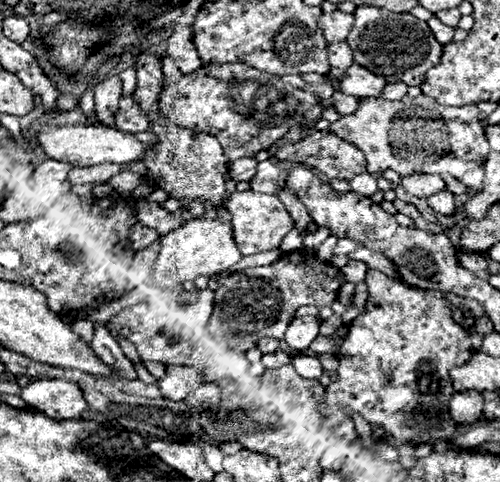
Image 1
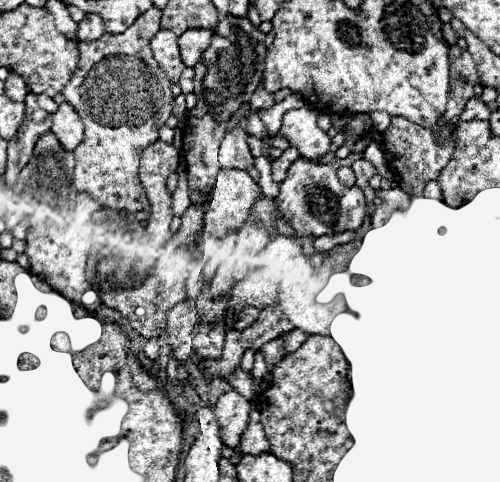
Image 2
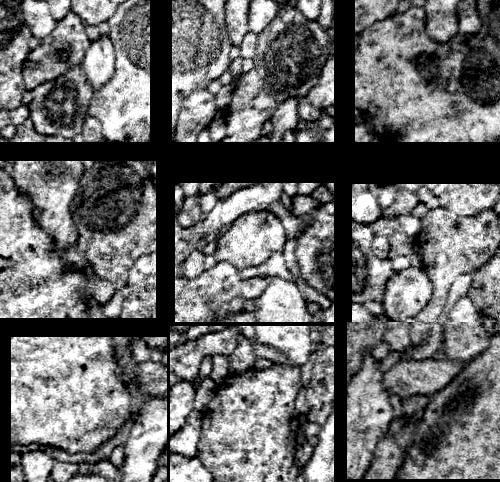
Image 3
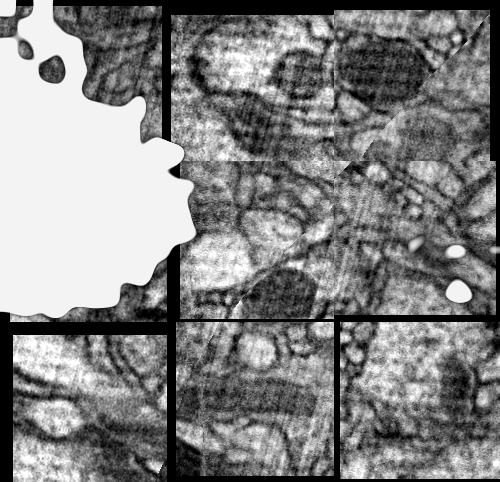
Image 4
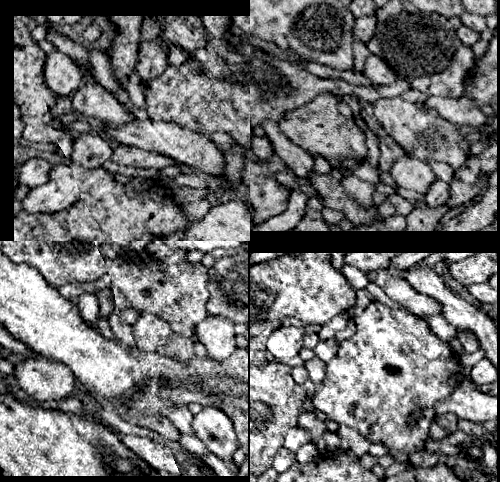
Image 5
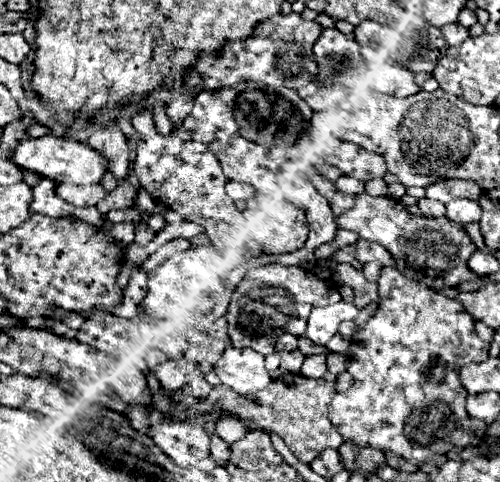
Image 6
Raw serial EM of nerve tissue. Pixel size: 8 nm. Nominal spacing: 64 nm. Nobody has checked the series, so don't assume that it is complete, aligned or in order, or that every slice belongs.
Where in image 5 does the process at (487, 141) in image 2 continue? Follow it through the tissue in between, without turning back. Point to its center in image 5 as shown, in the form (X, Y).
(212, 427)

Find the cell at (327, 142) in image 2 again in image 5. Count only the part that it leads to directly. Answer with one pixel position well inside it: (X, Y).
(285, 343)

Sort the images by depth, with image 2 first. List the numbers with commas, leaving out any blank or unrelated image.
2, 3, 6, 1, 4, 5

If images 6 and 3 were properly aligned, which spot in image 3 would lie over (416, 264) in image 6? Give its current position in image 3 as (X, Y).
(304, 67)

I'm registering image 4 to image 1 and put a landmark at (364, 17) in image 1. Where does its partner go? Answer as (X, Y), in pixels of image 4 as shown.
(356, 45)

